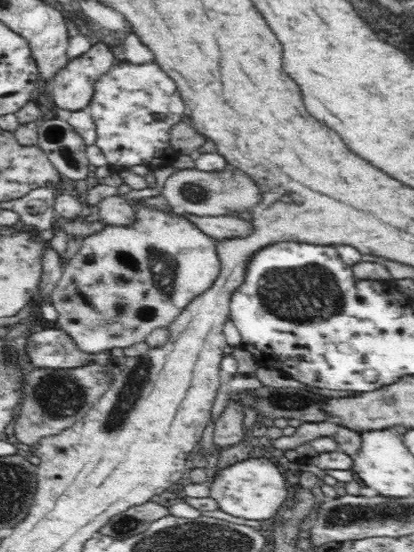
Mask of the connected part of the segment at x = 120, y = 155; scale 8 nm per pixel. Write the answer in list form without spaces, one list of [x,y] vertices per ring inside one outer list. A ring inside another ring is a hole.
[[[128,60],[117,61],[97,81],[93,99],[86,109],[95,124],[95,145],[104,153],[110,167],[130,169],[143,165],[154,170],[172,166],[181,155],[171,147],[169,134],[186,115],[186,107],[182,97],[178,97],[178,89],[174,89],[174,81],[154,63],[138,65]],[[154,113],[162,113],[164,120],[154,118]]]

